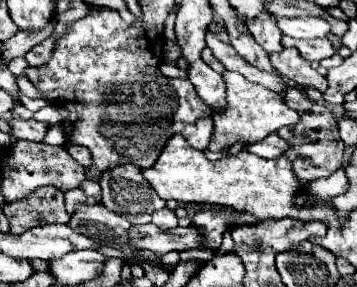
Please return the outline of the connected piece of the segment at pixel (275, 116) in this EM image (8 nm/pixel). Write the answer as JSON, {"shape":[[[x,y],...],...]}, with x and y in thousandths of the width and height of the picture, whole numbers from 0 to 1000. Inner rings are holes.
{"shape":[[[650,247],[627,254],[627,282],[633,282],[639,359],[633,359],[627,387],[599,394],[599,470],[583,505],[588,526],[627,526],[661,498],[683,498],[695,512],[700,498],[734,491],[739,477],[773,463],[779,449],[829,436],[840,422],[835,387],[807,373],[801,352],[790,345],[790,331],[779,331],[734,296],[700,289],[672,254],[650,254]]]}

